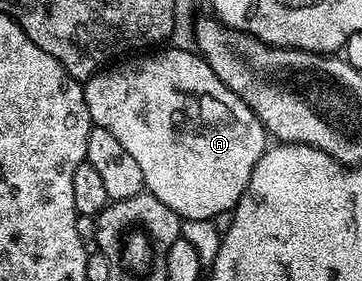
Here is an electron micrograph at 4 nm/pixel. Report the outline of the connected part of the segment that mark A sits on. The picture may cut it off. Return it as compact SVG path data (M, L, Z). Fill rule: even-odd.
M169 47L127 58L114 65L119 67L99 70L85 80L90 122L93 126L108 129L112 137L118 138L120 146L137 162L144 176L145 190L164 201L179 219L214 221L225 211L226 214L233 212L244 189L248 189L252 169L256 169L256 161L260 161L267 149L268 132L250 106L212 73L197 50Z

